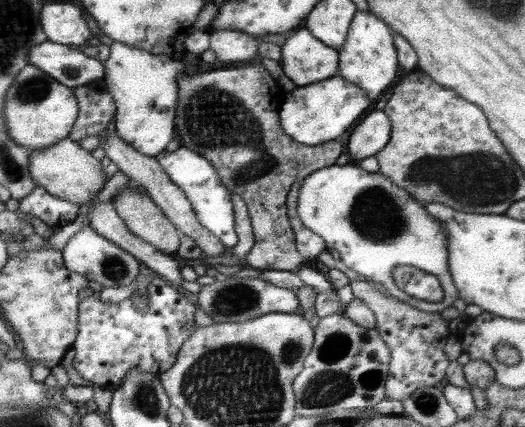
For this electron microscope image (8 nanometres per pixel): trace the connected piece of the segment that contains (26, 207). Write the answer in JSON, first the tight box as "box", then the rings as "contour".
{"box":[19,186,80,228],"contour":[[[43,186],[19,201],[19,211],[42,219],[51,228],[65,227],[79,217],[80,205],[51,195]]]}

